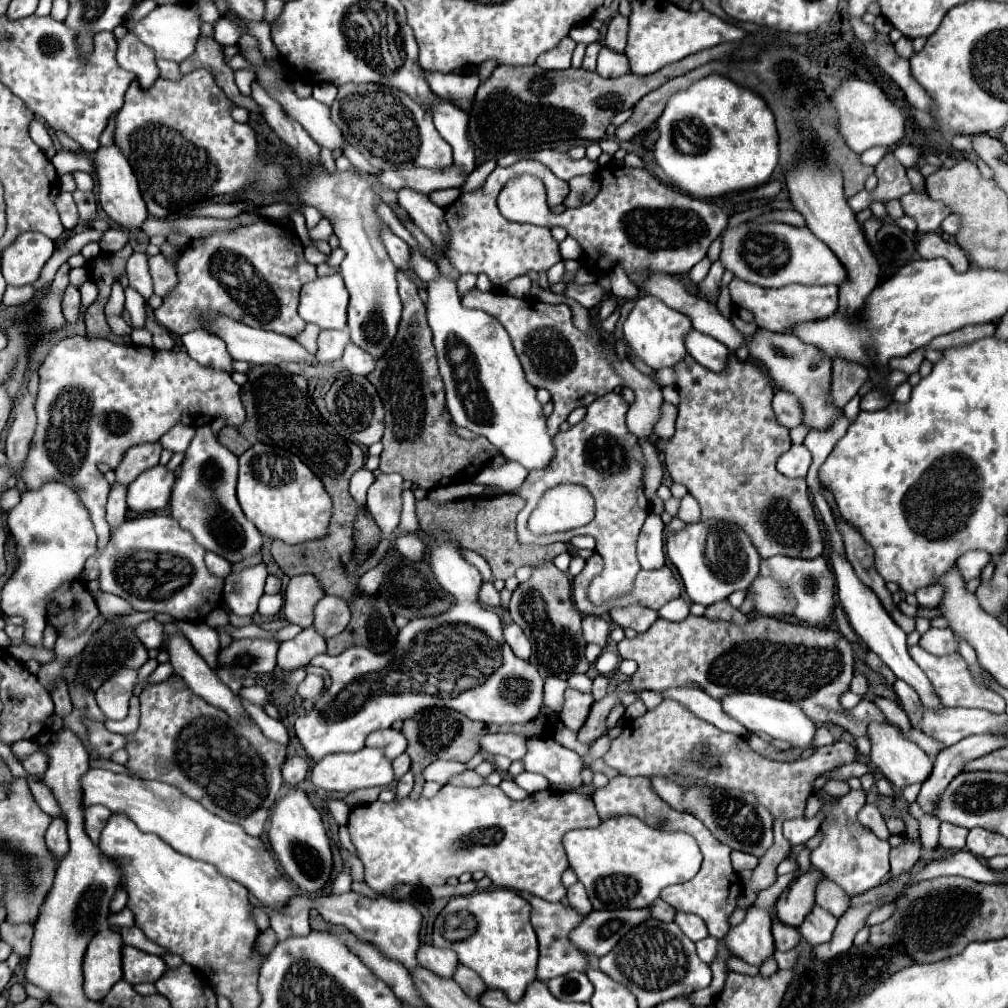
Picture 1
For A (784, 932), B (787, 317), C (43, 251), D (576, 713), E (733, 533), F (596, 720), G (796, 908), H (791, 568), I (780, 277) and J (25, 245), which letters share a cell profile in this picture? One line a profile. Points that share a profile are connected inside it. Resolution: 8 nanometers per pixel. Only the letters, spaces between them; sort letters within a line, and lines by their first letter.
A
B
C J
D
E
F
G
H
I

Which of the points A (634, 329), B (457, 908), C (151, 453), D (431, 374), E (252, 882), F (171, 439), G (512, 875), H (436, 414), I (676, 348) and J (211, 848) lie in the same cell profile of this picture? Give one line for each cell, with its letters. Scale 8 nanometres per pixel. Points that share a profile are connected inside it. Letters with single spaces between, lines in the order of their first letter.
A I
B
C
D H
E J
F
G

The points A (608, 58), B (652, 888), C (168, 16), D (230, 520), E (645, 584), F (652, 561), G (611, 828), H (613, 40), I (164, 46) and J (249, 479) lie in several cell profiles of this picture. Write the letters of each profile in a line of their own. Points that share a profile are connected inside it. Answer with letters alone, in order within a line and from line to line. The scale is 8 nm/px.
A
B G
C I
D
E
F
H
J

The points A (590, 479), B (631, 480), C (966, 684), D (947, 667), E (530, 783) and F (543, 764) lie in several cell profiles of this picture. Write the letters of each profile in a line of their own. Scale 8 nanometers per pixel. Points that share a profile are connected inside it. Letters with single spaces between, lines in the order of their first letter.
A B
C D
E
F

